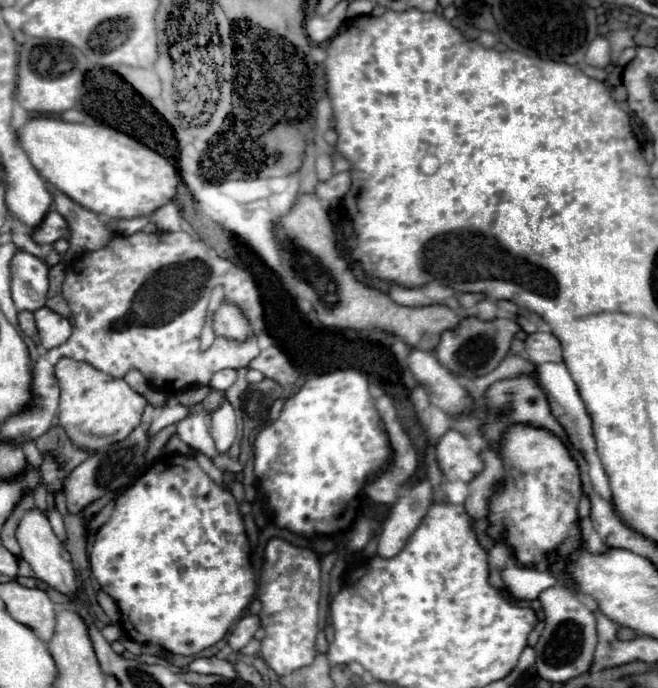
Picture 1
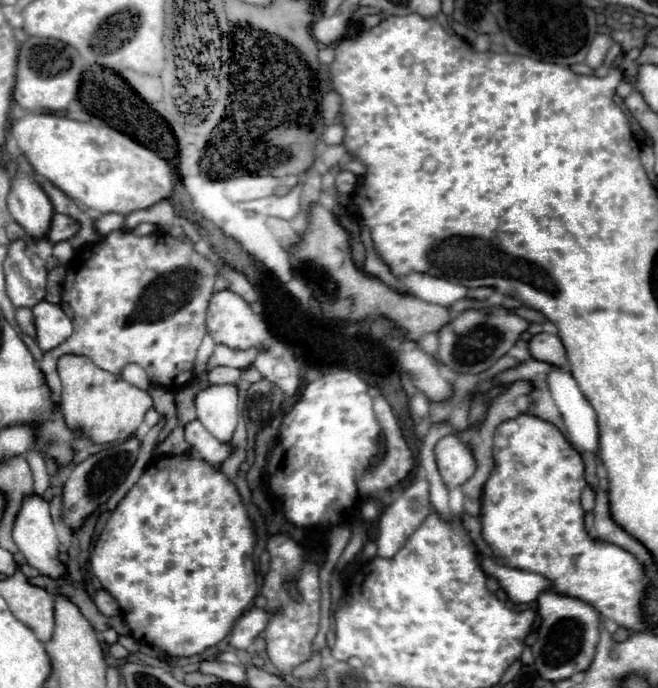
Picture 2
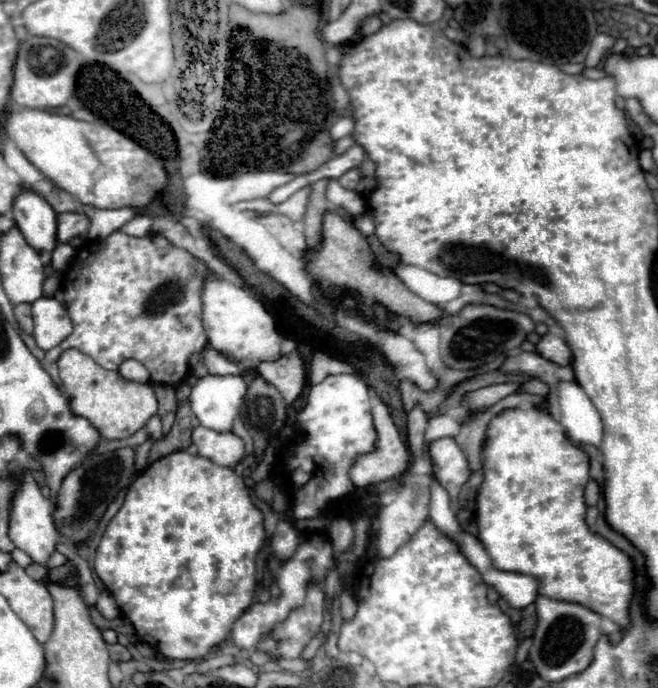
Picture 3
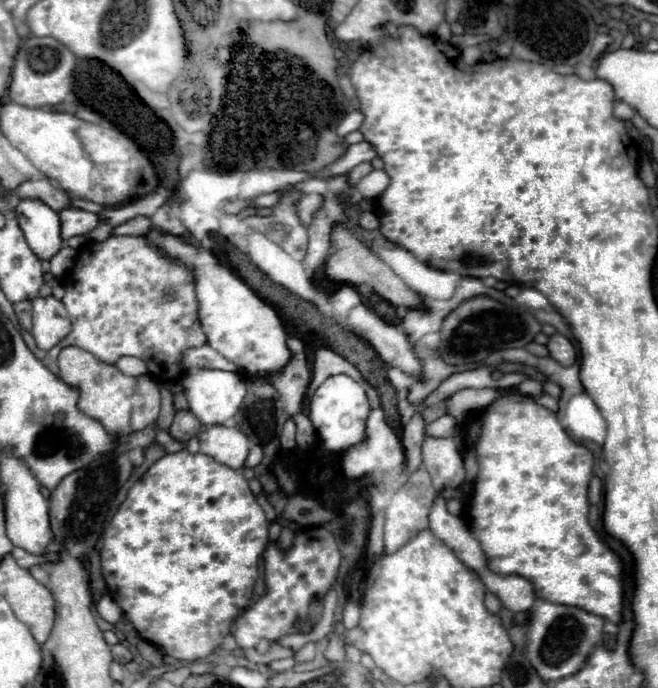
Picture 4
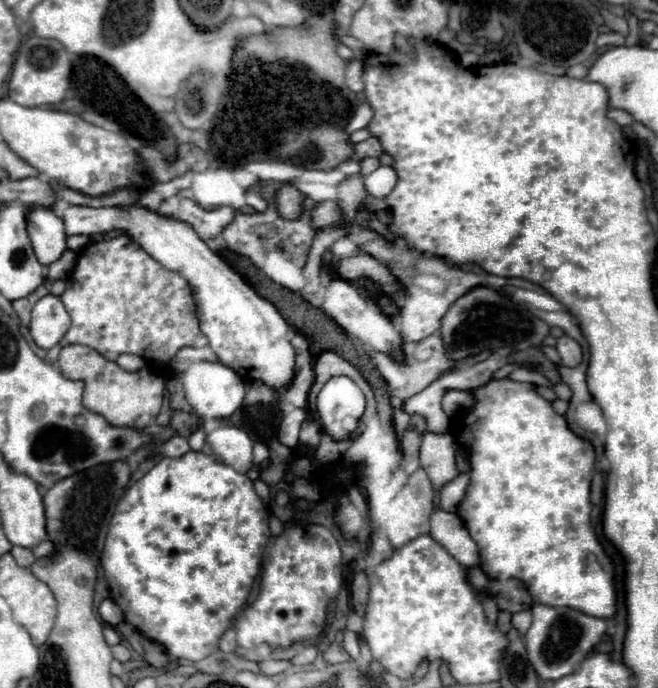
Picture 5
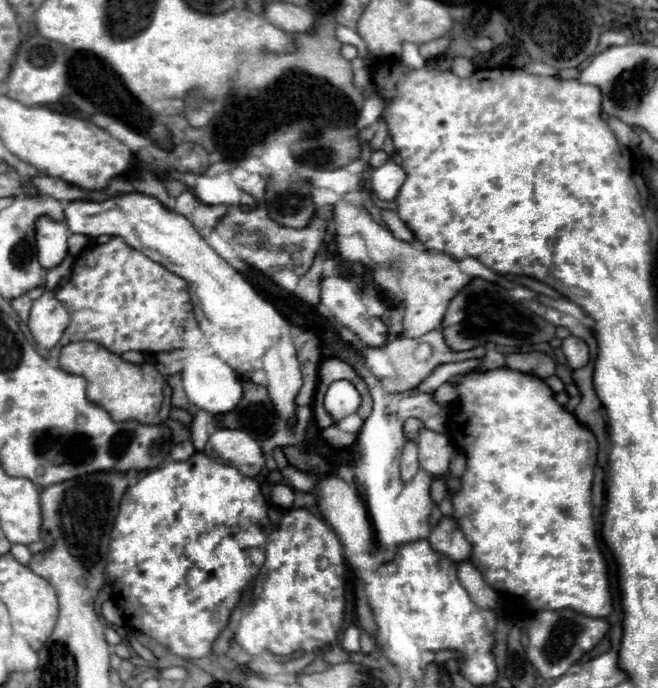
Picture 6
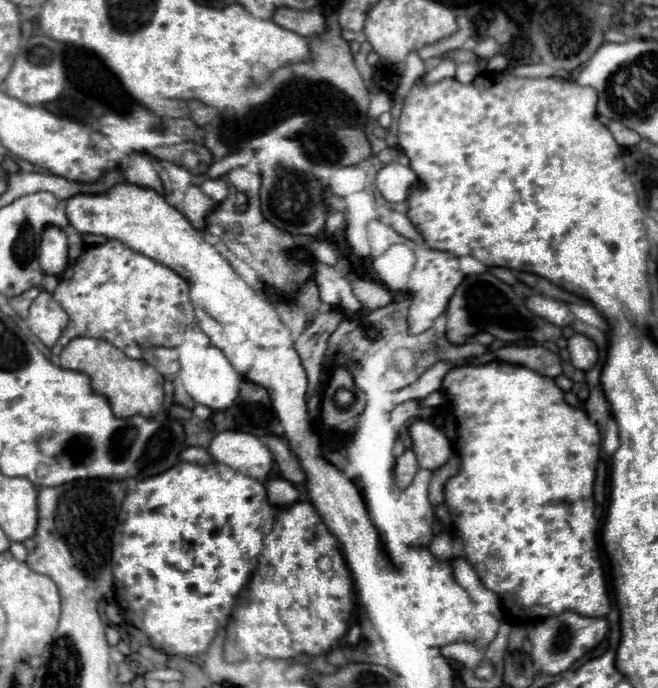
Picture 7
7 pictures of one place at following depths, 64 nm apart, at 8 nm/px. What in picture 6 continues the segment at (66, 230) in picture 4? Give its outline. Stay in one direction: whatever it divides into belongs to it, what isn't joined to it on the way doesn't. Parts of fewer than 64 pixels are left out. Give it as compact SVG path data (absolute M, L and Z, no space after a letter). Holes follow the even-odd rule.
M130 192L116 194L104 202L72 200L64 216L70 232L92 238L102 234L118 236L130 248L144 252L154 262L184 278L190 284L188 290L196 320L208 336L212 350L244 380L266 386L276 412L286 424L292 426L296 422L296 396L302 388L302 372L290 336L290 322L242 274L220 258L182 214L166 208L154 196Z

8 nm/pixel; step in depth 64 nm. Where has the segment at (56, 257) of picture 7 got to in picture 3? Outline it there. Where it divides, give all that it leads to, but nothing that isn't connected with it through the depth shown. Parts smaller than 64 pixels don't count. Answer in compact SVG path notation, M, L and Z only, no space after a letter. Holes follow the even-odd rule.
M24 188L14 200L12 214L26 242L36 252L52 252L58 246L56 212L42 196L36 196L36 192L28 192Z

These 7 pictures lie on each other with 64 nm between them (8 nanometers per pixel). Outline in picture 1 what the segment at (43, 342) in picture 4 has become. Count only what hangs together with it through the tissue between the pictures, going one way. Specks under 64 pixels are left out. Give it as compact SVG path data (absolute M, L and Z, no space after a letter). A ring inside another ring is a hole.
M42 306L34 312L36 318L36 328L38 328L38 336L40 336L40 344L50 350L56 348L60 344L64 344L68 340L68 336L72 334L72 326L70 320L66 320L64 316L56 314L54 310Z

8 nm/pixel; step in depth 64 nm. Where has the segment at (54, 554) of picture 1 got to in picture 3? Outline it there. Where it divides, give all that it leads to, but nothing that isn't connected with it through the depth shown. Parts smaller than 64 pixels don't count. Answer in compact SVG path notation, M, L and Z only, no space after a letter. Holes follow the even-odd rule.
M12 460L6 468L6 476L12 476L18 480L18 488L14 492L12 508L10 508L8 536L14 542L14 546L24 550L36 564L46 564L48 556L56 550L56 542L58 542L58 532L56 532L56 526L52 524L52 504L42 496L40 486L34 480L34 472L24 464Z

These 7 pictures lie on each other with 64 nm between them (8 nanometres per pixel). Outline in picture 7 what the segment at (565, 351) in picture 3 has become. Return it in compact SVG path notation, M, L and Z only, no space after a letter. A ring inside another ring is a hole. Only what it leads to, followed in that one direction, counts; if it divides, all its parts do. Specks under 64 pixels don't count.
M574 334L568 340L568 352L572 364L580 370L590 370L598 362L598 346L584 334Z

